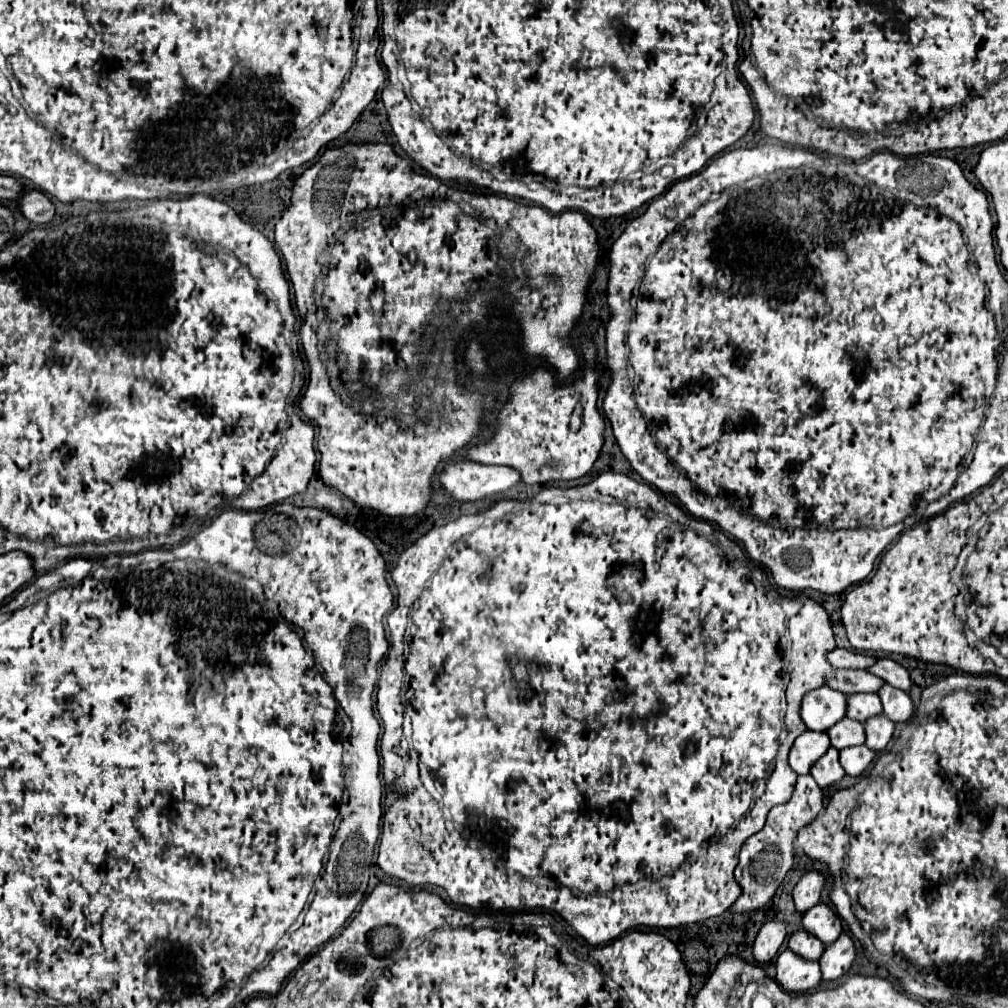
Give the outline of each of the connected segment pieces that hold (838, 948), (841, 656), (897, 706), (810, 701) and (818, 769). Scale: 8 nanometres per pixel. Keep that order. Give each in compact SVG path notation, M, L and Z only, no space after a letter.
M841 933L839 941L829 945L829 949L825 949L825 953L819 959L823 981L831 983L841 979L851 969L853 959L855 959L853 939L847 933Z
M835 647L833 651L827 653L827 661L835 669L869 669L873 661L877 661L873 655L863 655L863 653L851 653L847 649Z
M883 685L877 695L883 705L883 715L887 715L895 723L909 721L909 717L913 715L913 701L905 691L893 689L891 685Z
M823 685L801 699L801 721L811 731L825 731L845 717L845 695Z
M829 747L827 753L815 761L815 765L811 767L809 773L813 775L813 779L817 781L819 787L827 787L827 785L839 781L845 775L845 771L841 769L841 763L839 763L839 751Z

